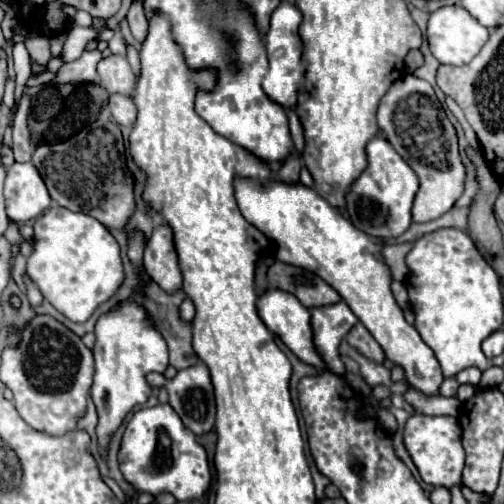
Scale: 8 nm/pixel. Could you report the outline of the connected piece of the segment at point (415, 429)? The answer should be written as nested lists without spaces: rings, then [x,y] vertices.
[[[416,413],[406,421],[404,445],[416,469],[420,471],[420,477],[424,483],[434,485],[434,487],[460,485],[460,473],[464,467],[464,449],[462,449],[460,437],[462,437],[462,429],[458,425],[458,419],[450,415],[430,417],[430,415]]]

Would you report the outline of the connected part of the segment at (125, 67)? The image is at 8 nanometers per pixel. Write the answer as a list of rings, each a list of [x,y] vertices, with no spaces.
[[[110,55],[98,63],[98,75],[100,75],[100,85],[108,93],[120,93],[120,95],[132,95],[136,87],[136,77],[132,73],[130,63],[126,57],[120,55]]]

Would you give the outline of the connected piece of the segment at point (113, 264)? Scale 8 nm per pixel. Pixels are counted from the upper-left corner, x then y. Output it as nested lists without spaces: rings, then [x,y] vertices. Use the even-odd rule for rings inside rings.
[[[60,205],[50,207],[34,223],[32,247],[34,251],[28,257],[28,277],[40,289],[44,299],[70,321],[88,321],[96,307],[108,301],[124,281],[116,239],[90,215],[74,213]]]

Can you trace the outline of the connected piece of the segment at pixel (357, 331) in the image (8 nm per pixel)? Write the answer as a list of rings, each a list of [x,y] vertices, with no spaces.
[[[356,323],[352,327],[352,331],[348,333],[346,341],[356,349],[360,351],[364,357],[368,357],[370,361],[374,363],[384,363],[384,351],[380,349],[380,345],[374,341],[374,337],[366,331],[366,327],[362,323]]]

